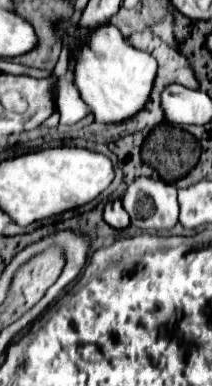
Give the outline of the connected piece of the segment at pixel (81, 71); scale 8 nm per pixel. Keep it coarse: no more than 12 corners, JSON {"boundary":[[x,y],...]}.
{"boundary":[[113,24],[55,32],[101,124],[147,104],[157,62]]}

